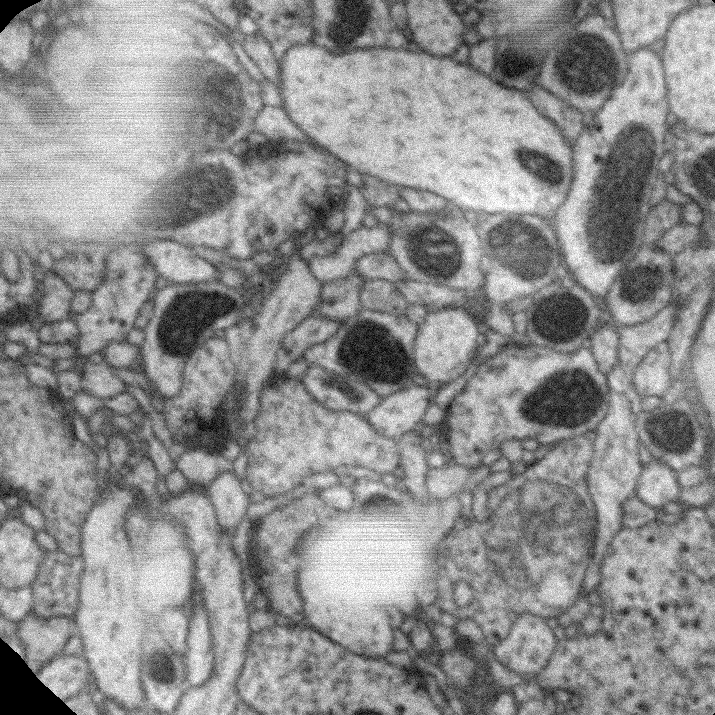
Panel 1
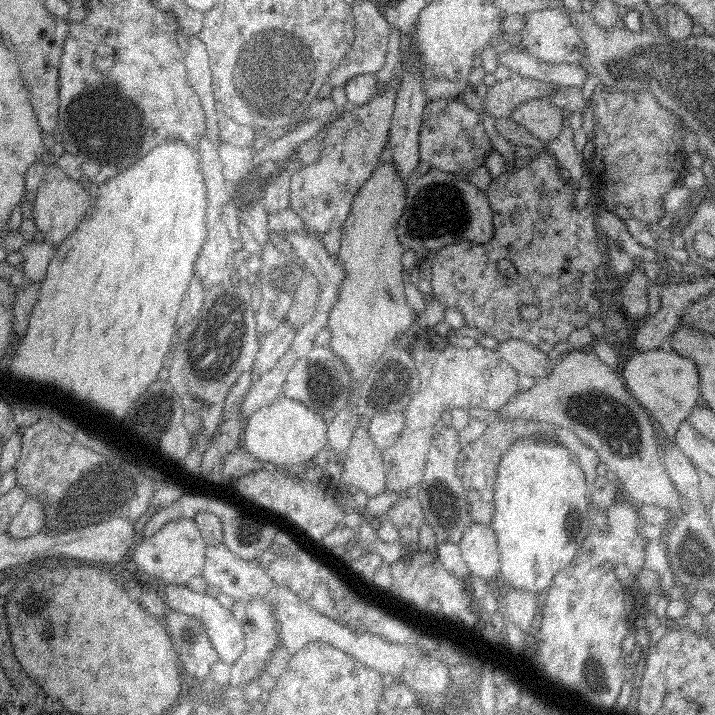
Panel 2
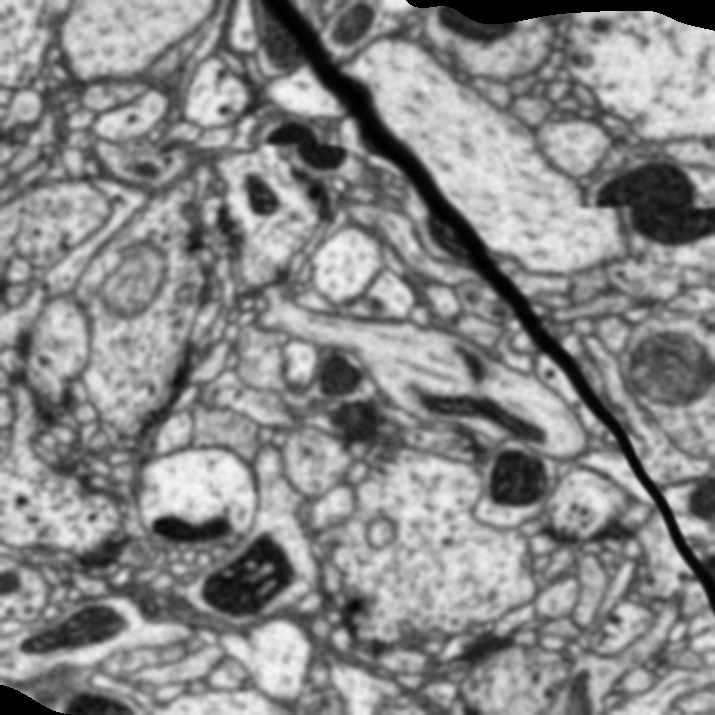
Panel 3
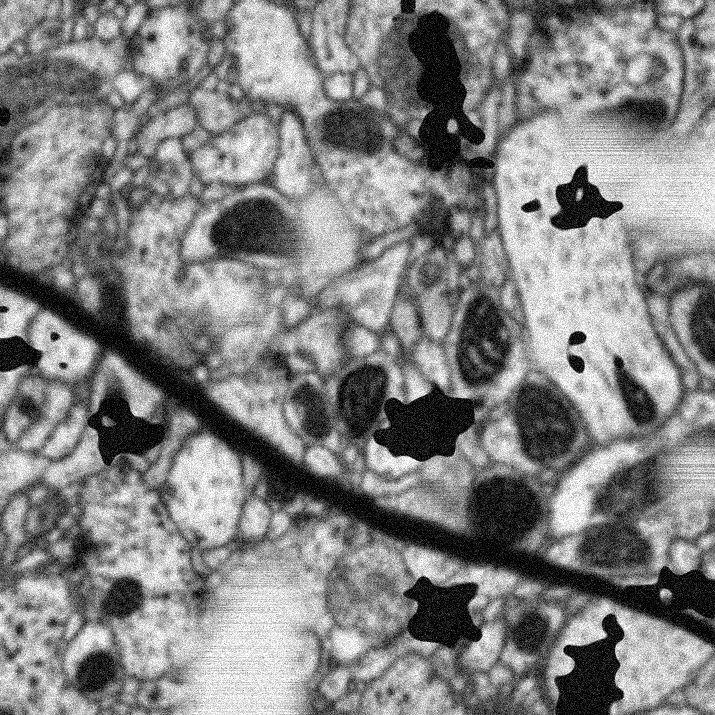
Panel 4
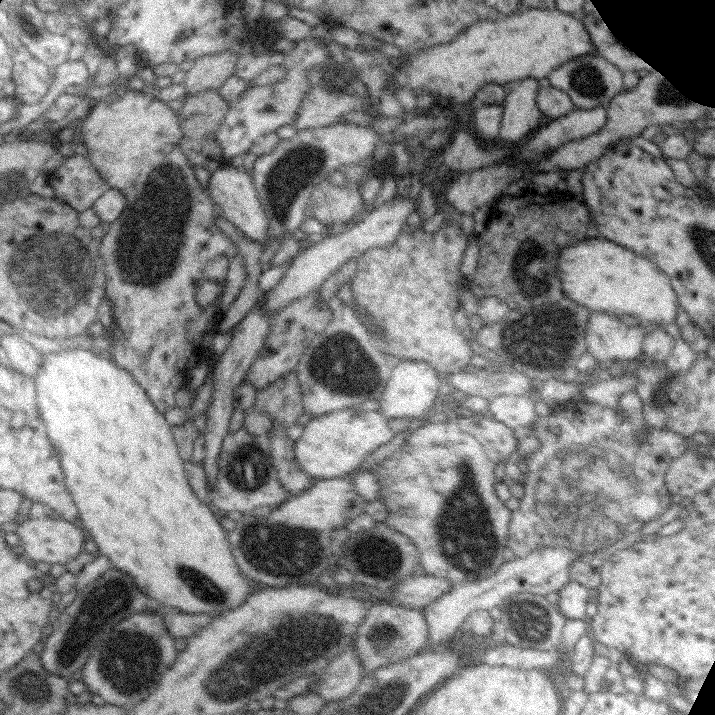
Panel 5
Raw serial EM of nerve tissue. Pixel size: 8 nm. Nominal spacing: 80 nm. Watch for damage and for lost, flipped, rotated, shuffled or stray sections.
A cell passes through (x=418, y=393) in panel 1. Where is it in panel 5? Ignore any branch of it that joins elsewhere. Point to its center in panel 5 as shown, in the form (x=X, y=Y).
(x=410, y=390)

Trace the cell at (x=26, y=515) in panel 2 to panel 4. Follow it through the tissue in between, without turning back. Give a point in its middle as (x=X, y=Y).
(x=685, y=560)

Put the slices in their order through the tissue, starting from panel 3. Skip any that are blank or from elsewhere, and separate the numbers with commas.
3, 2, 4, 1, 5

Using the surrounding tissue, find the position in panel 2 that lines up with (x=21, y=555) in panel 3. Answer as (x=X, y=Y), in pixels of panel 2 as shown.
(x=631, y=673)

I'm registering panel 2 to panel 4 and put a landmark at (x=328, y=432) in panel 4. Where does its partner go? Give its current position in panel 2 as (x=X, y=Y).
(x=366, y=405)

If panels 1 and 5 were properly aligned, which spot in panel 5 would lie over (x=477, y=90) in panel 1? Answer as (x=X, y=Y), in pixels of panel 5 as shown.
(x=123, y=559)

